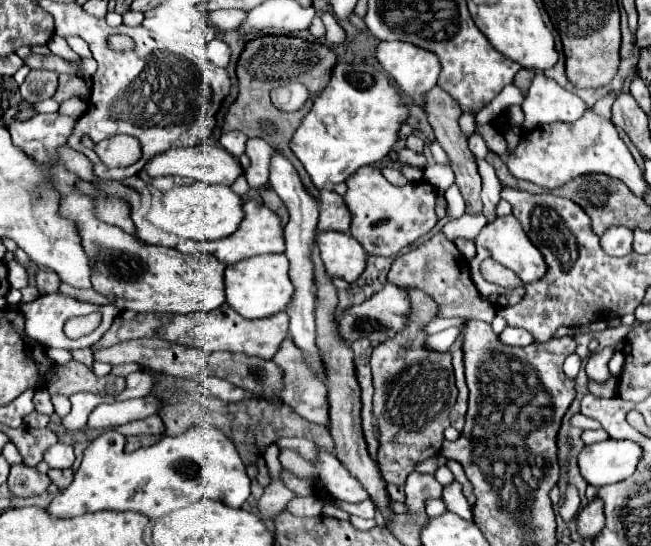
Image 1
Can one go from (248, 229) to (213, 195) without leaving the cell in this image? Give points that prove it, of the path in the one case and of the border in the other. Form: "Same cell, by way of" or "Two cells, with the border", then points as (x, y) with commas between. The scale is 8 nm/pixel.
Two cells, with the border (204, 242), (213, 242), (213, 240), (220, 240), (234, 234), (244, 218), (243, 203)

